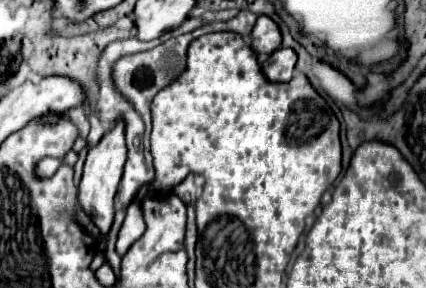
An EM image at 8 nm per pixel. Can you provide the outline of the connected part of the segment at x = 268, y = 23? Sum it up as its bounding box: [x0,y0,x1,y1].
[250,16,282,56]

